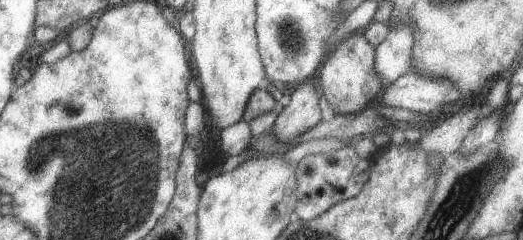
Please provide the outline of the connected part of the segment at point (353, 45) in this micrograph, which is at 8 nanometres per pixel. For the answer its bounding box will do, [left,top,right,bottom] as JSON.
[319,31,384,114]

